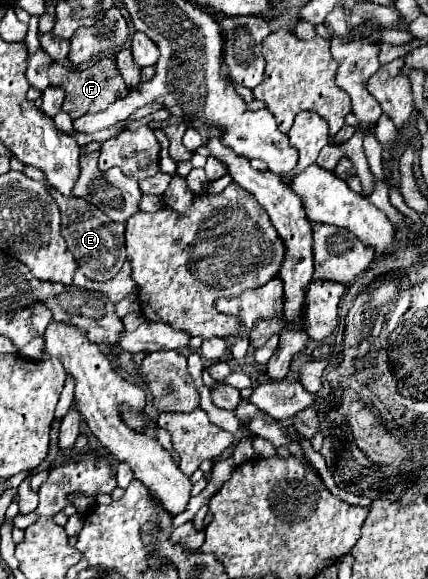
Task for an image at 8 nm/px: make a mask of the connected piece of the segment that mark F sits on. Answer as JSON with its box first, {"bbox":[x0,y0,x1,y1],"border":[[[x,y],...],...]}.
{"bbox":[48,57,130,119],"border":[[[100,57],[98,61],[86,65],[86,69],[66,69],[62,65],[52,65],[48,69],[48,77],[52,85],[60,85],[66,89],[66,101],[62,105],[62,111],[66,111],[72,119],[86,115],[86,113],[98,113],[108,109],[110,103],[114,103],[116,99],[128,97],[130,89],[126,87],[118,67],[116,67],[116,57]]]}

